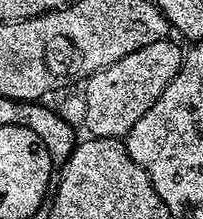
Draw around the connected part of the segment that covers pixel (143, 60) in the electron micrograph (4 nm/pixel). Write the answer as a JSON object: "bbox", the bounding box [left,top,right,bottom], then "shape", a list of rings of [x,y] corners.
{"bbox":[82,39,184,138],"shape":[[[168,39],[149,43],[149,47],[141,47],[137,51],[133,51],[133,55],[125,55],[125,59],[117,59],[117,63],[109,63],[109,67],[86,78],[85,84],[82,86],[82,88],[84,87],[83,125],[88,129],[86,132],[90,136],[126,138],[133,123],[137,123],[137,119],[141,119],[141,115],[145,115],[145,111],[149,111],[149,107],[153,107],[153,103],[157,103],[157,99],[161,99],[161,91],[165,91],[165,87],[169,87],[169,83],[173,83],[173,75],[177,75],[183,62],[184,50],[178,49],[173,41]]]}

